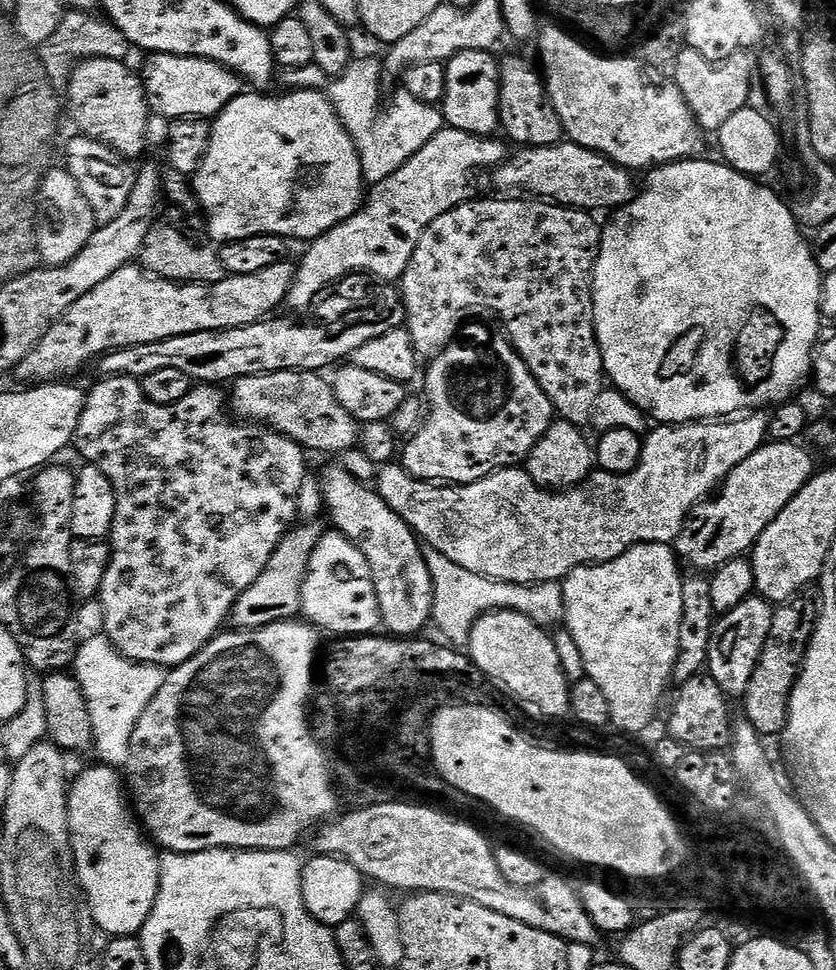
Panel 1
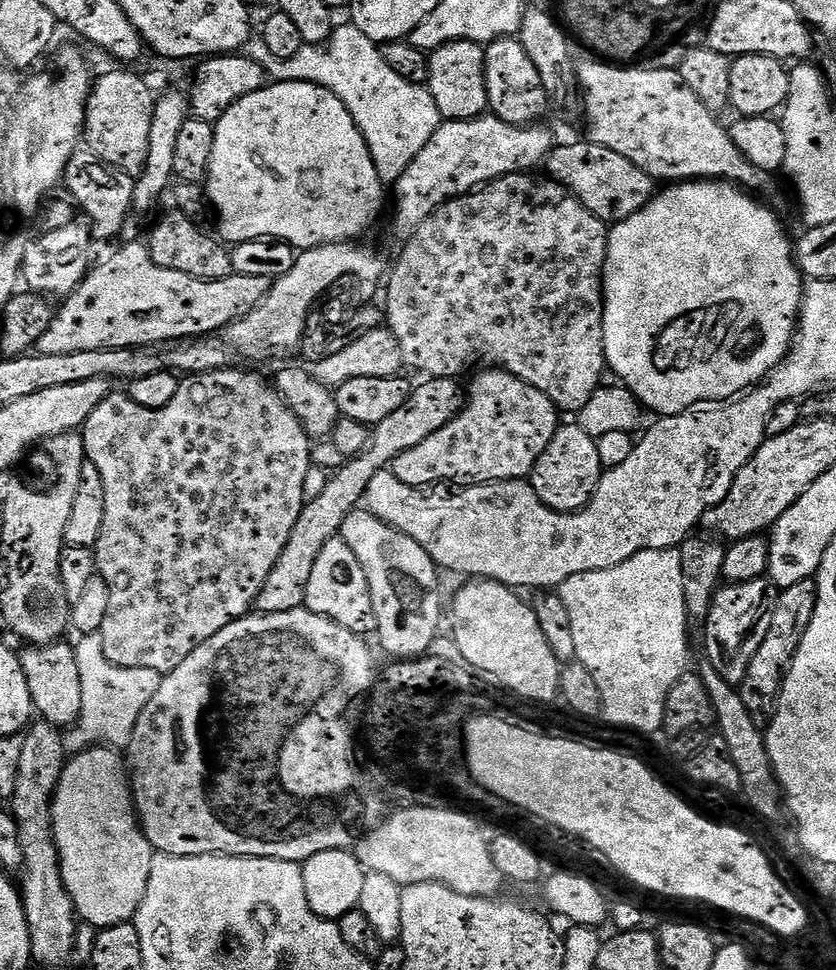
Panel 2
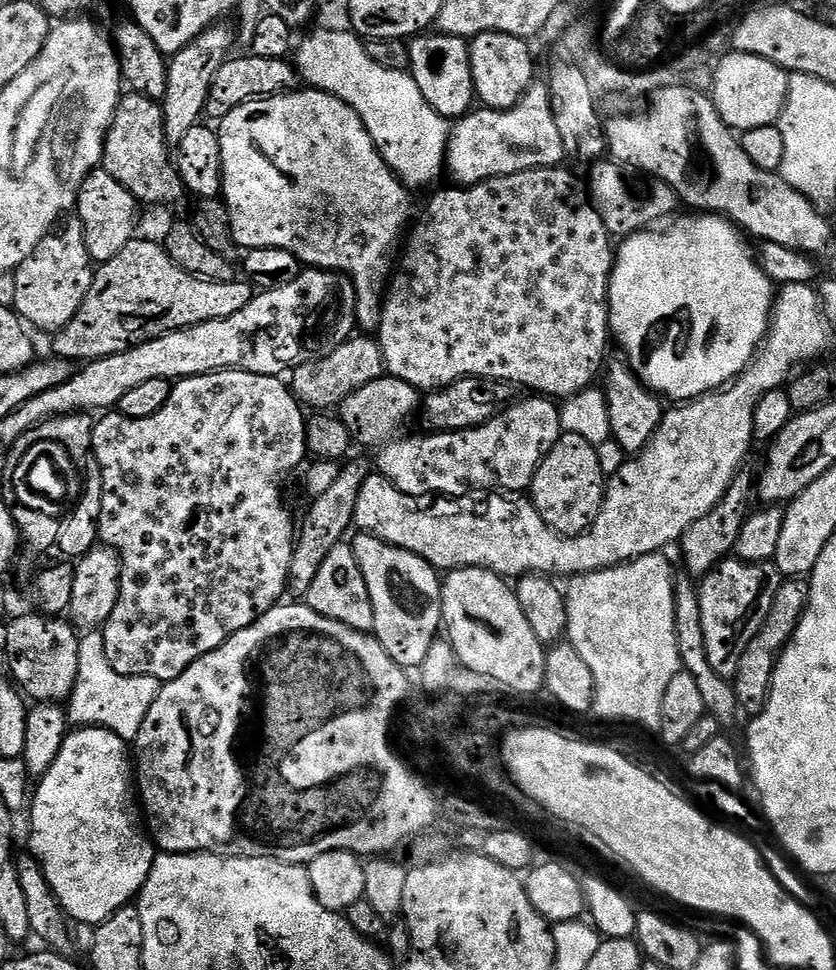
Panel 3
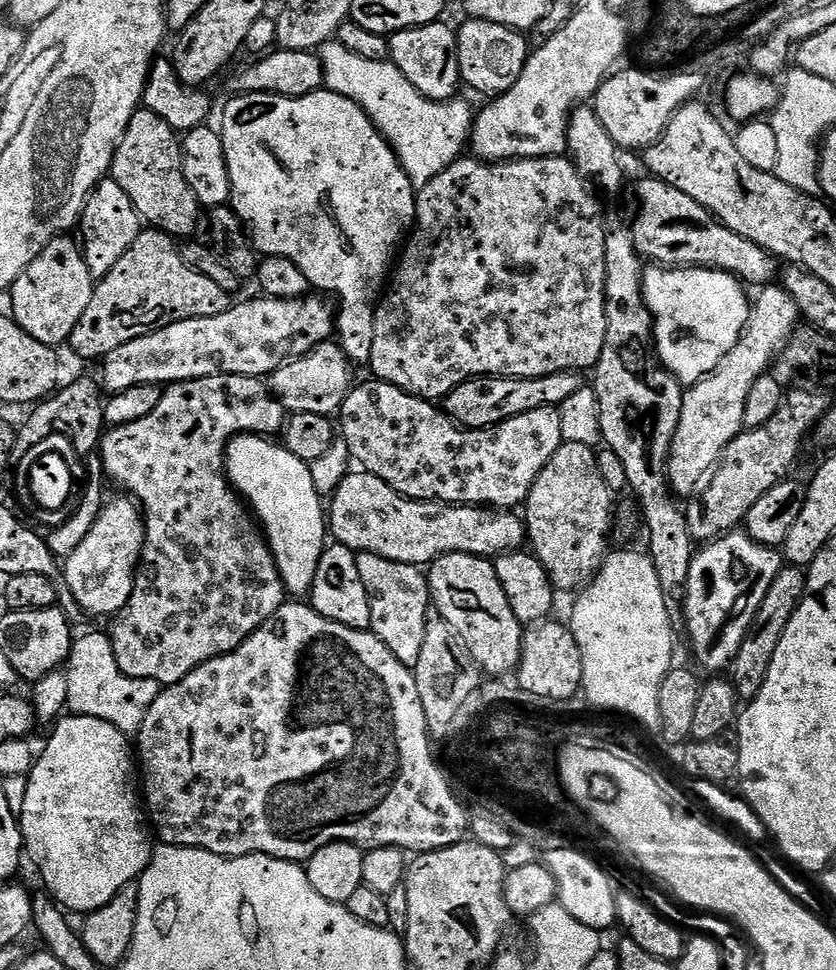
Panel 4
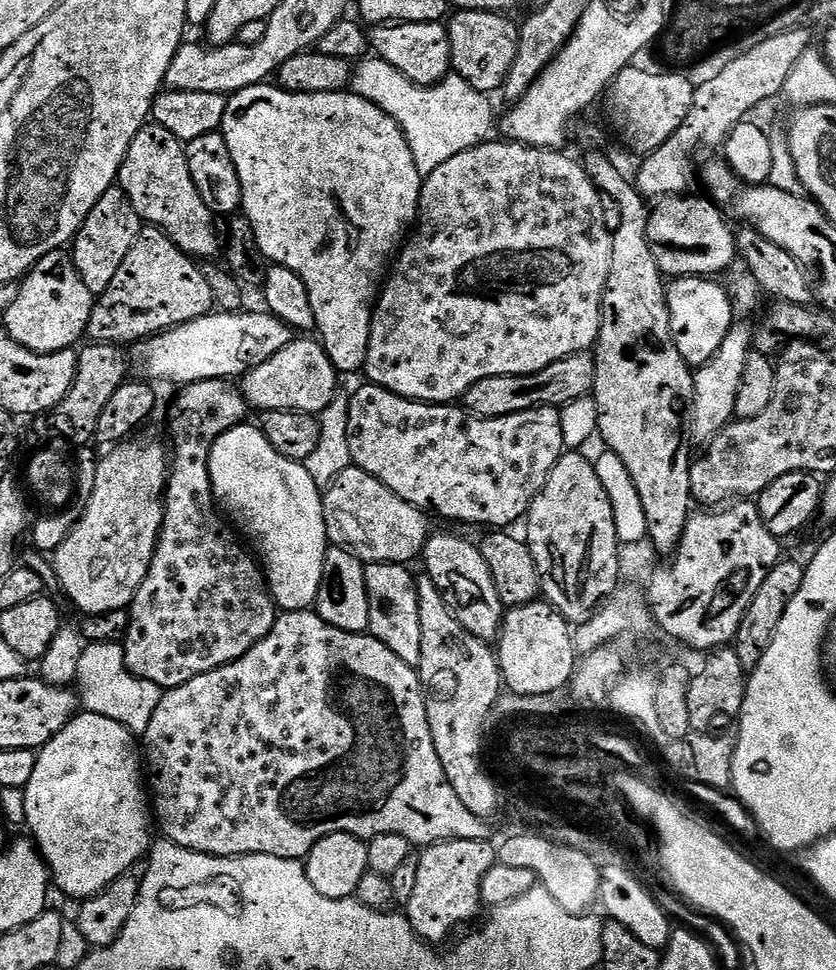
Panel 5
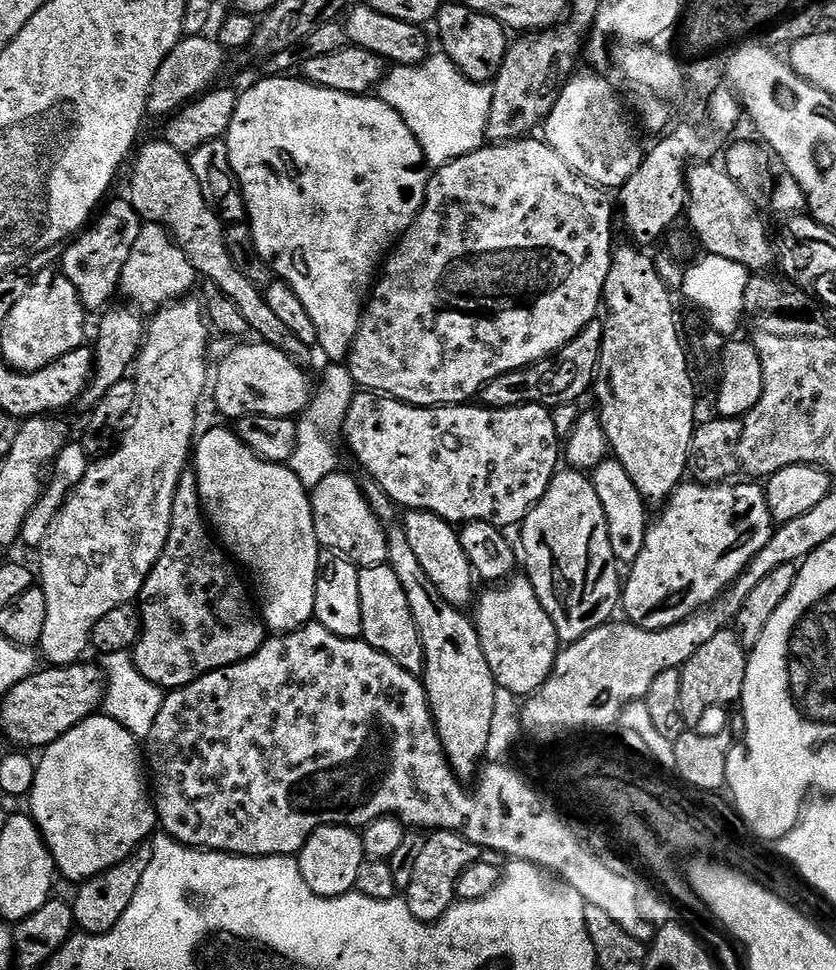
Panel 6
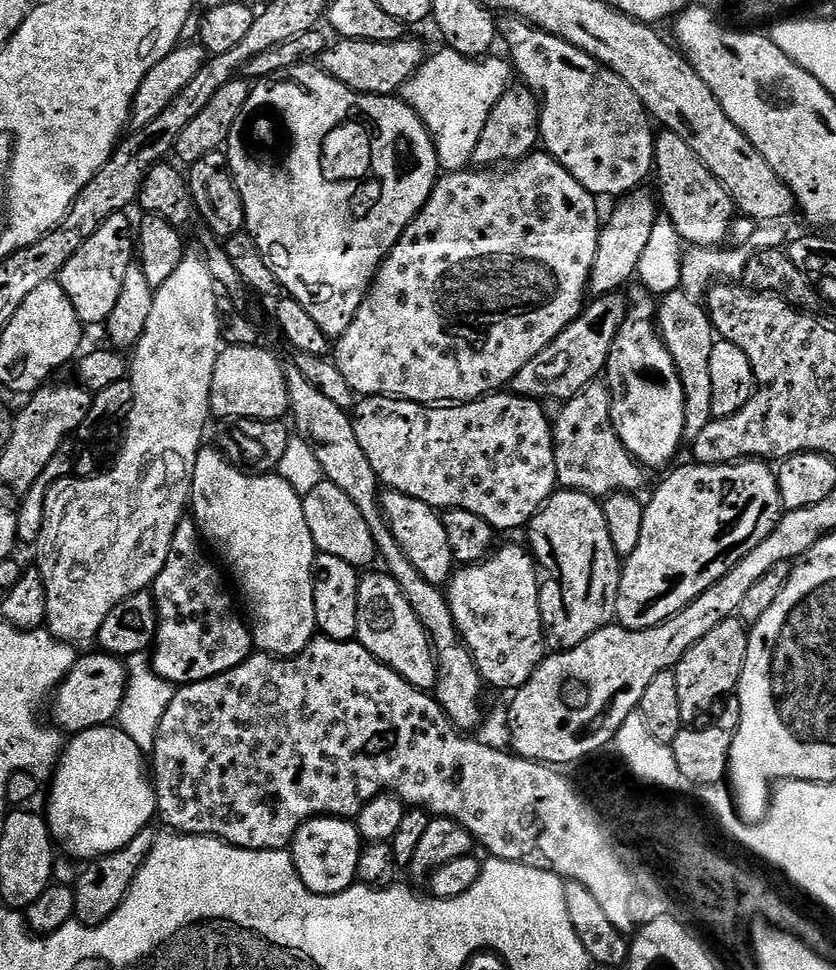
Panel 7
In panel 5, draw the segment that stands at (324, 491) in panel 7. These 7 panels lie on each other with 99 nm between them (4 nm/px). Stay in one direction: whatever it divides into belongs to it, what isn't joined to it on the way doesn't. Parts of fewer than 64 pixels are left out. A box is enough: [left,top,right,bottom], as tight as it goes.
[323,467,429,565]

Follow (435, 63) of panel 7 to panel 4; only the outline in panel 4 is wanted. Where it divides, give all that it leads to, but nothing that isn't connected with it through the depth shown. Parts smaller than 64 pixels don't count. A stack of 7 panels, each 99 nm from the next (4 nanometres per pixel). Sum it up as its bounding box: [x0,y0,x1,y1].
[318,38,474,190]

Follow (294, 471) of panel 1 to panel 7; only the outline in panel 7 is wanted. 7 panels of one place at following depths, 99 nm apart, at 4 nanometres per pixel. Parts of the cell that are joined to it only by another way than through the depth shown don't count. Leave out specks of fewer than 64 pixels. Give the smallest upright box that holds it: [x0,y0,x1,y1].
[150,518,254,686]

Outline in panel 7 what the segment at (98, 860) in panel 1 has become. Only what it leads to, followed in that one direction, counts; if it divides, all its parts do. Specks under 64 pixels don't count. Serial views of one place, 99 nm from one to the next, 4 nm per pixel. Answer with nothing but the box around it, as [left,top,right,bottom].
[46,726,157,862]

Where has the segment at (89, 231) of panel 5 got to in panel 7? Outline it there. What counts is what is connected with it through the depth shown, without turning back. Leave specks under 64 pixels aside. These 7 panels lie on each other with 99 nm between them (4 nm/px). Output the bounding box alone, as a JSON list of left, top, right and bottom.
[58,212,134,325]

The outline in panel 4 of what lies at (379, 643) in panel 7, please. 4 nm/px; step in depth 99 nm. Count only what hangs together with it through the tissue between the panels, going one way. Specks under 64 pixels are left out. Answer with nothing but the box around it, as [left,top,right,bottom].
[356,552,432,669]

